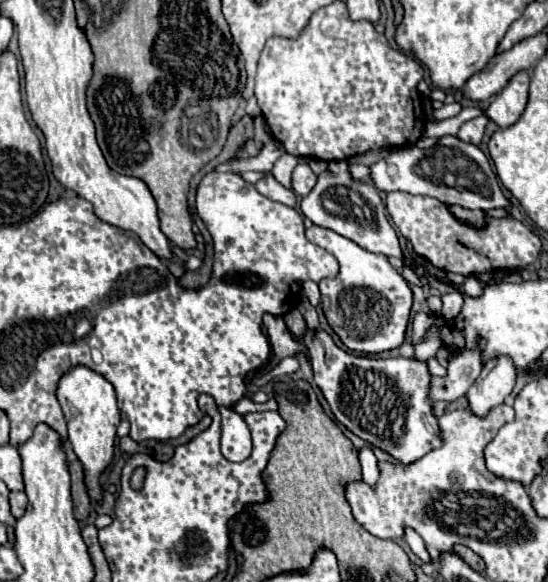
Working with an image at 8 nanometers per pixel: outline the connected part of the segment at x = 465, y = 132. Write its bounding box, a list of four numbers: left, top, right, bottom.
[458,115,488,145]

